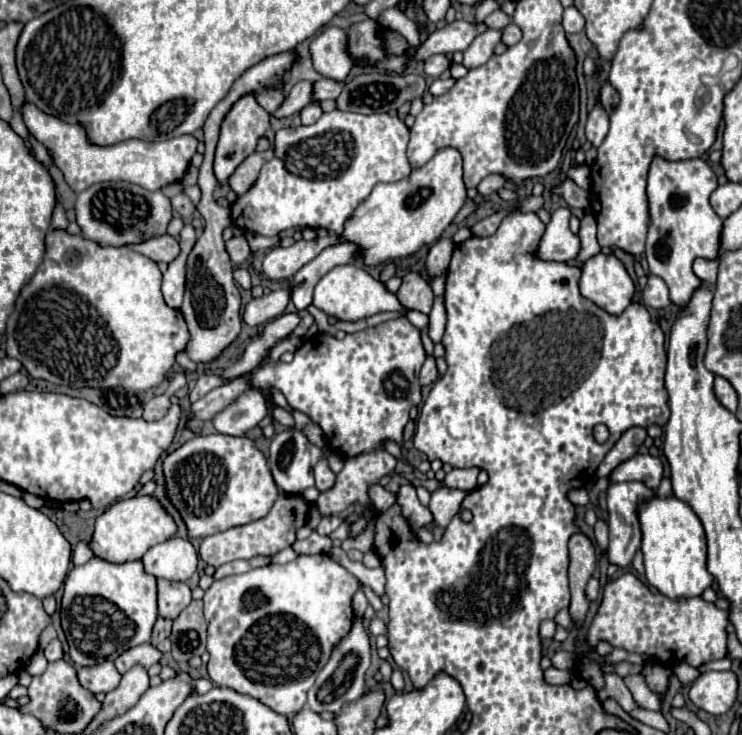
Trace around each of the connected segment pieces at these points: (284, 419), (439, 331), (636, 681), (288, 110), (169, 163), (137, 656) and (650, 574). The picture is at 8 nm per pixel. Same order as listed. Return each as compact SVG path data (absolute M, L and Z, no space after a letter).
M274 406L274 408L272 408L272 416L274 416L282 426L288 426L288 428L294 426L294 418L290 416L290 412L286 412L286 410L280 408L280 406Z
M436 298L432 312L428 314L430 322L428 322L428 336L432 340L442 338L444 334L444 326L446 326L446 310L444 310L444 298Z
M628 676L628 678L624 678L624 682L626 682L626 686L630 688L630 692L632 692L632 696L634 696L634 702L636 702L640 708L644 708L644 710L660 710L662 696L654 694L654 692L648 688L648 684L646 684L646 680L644 680L642 676Z
M296 82L294 88L290 90L290 94L284 98L284 102L280 104L280 110L274 110L272 116L274 118L288 118L298 114L312 98L312 82Z
M30 102L24 106L22 114L24 114L24 122L26 122L26 128L30 130L30 134L52 152L56 166L64 172L68 186L76 194L96 182L106 182L106 180L132 182L146 190L152 190L152 192L160 190L166 184L180 182L184 178L184 174L190 166L190 160L198 148L198 140L190 134L176 136L176 138L164 140L164 142L124 140L124 142L118 142L112 146L94 146L86 140L86 130L80 124L68 124L54 116L48 116Z
M140 644L132 650L126 650L124 654L120 654L120 658L116 658L114 666L120 674L124 674L128 668L132 668L134 664L142 664L144 668L150 668L152 664L160 662L162 654L152 646L152 644Z
M652 498L638 506L642 524L642 554L648 582L666 598L694 598L712 586L714 578L706 570L706 536L700 518L678 498Z

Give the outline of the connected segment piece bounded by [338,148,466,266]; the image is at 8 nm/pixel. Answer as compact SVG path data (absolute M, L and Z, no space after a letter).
M444 148L428 164L412 170L408 178L392 184L376 184L372 194L360 202L338 236L344 242L356 242L360 246L360 260L364 266L380 266L412 256L422 246L436 242L464 202L462 156L454 148Z

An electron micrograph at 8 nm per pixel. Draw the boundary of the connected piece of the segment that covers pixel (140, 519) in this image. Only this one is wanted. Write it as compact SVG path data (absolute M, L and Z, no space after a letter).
M132 496L118 500L104 514L96 518L96 530L90 540L90 546L96 556L108 562L130 562L140 560L148 548L166 542L176 534L174 518L164 510L164 506L154 496Z

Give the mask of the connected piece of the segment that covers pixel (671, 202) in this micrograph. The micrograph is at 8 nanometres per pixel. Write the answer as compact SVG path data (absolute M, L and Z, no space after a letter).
M654 158L648 176L648 200L652 224L646 240L646 260L650 274L662 278L670 290L670 302L686 308L692 294L702 286L692 272L696 258L716 260L720 250L720 234L724 220L712 210L708 198L718 188L718 178L710 166L696 158L684 162L668 162Z

